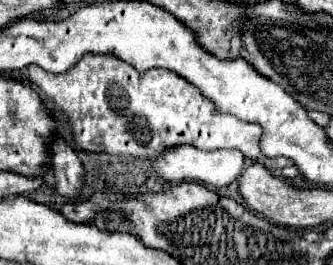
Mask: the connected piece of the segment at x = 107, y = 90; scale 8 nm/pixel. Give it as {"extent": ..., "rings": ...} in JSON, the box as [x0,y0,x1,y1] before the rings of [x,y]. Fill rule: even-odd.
{"extent":[28,54,286,170],"rings":[[[84,54],[76,66],[62,74],[46,72],[40,66],[28,66],[28,78],[68,116],[74,142],[80,150],[150,158],[170,146],[190,144],[206,152],[236,148],[246,158],[258,160],[272,170],[286,166],[286,158],[266,158],[260,152],[258,138],[262,130],[258,124],[220,114],[196,86],[164,68],[138,72],[114,54]]]}

